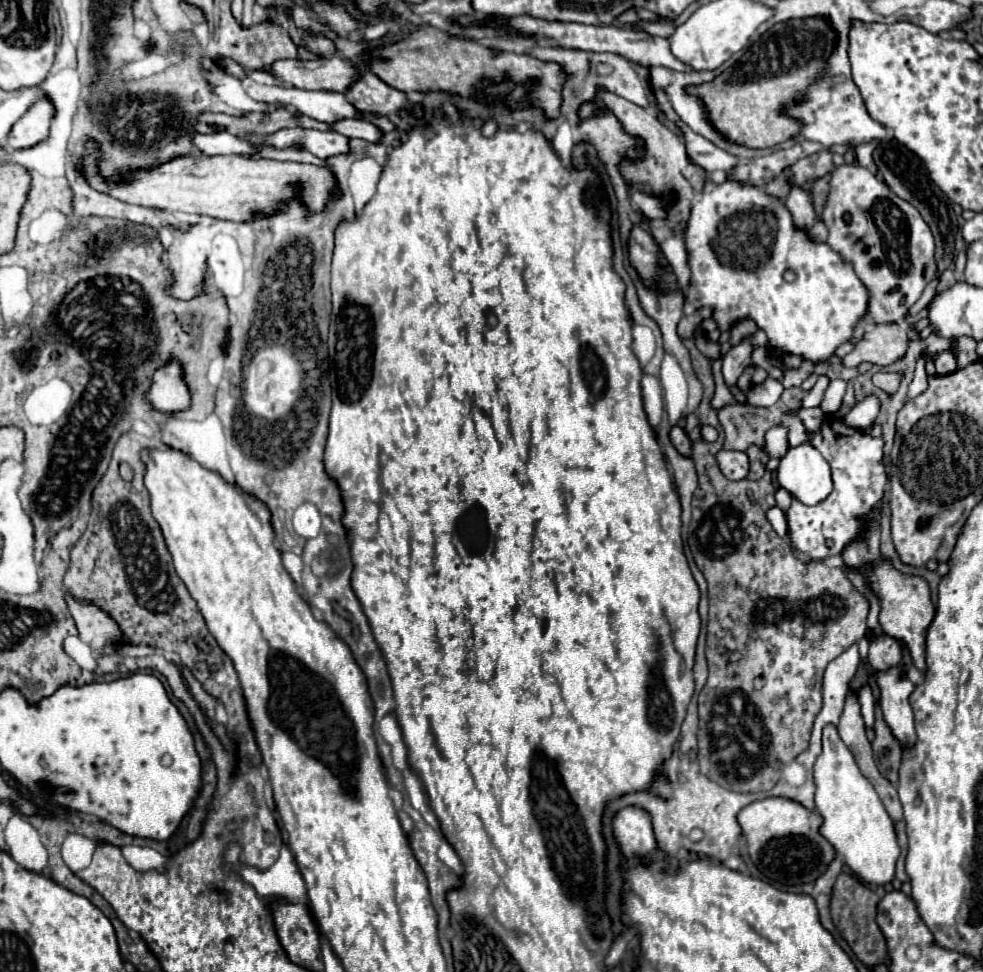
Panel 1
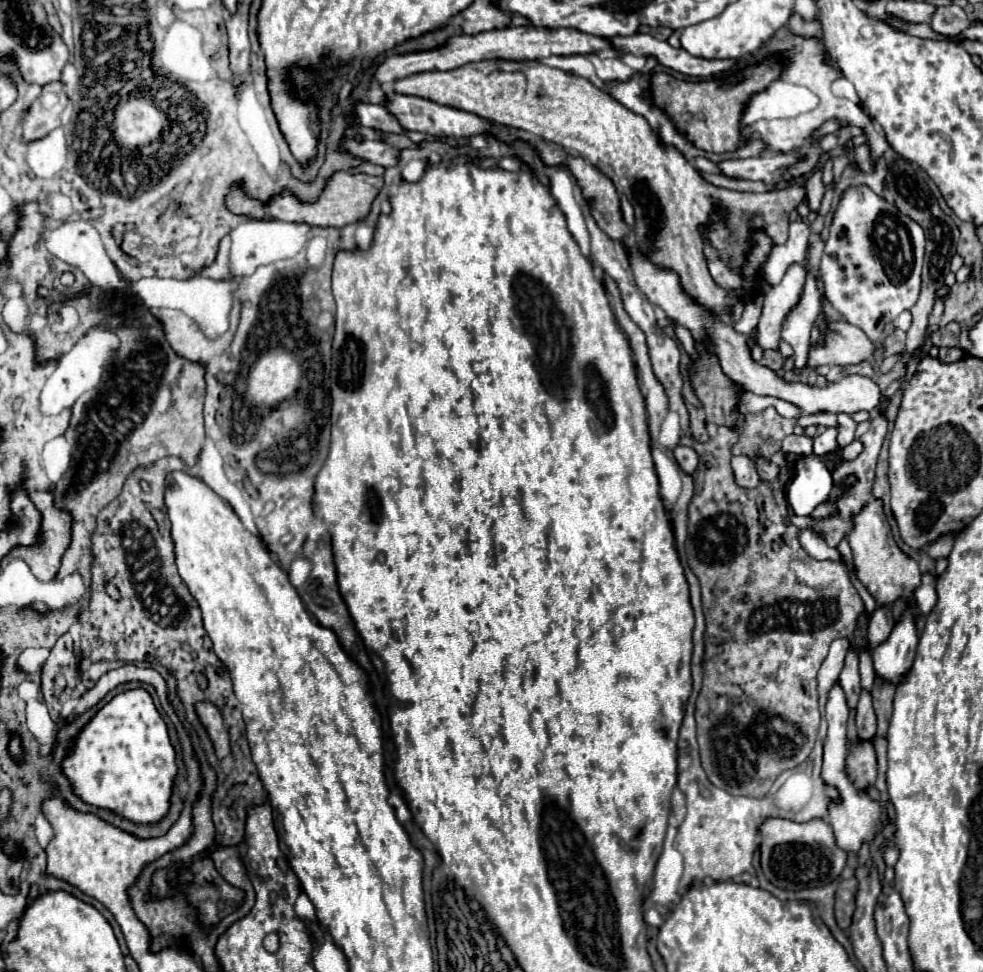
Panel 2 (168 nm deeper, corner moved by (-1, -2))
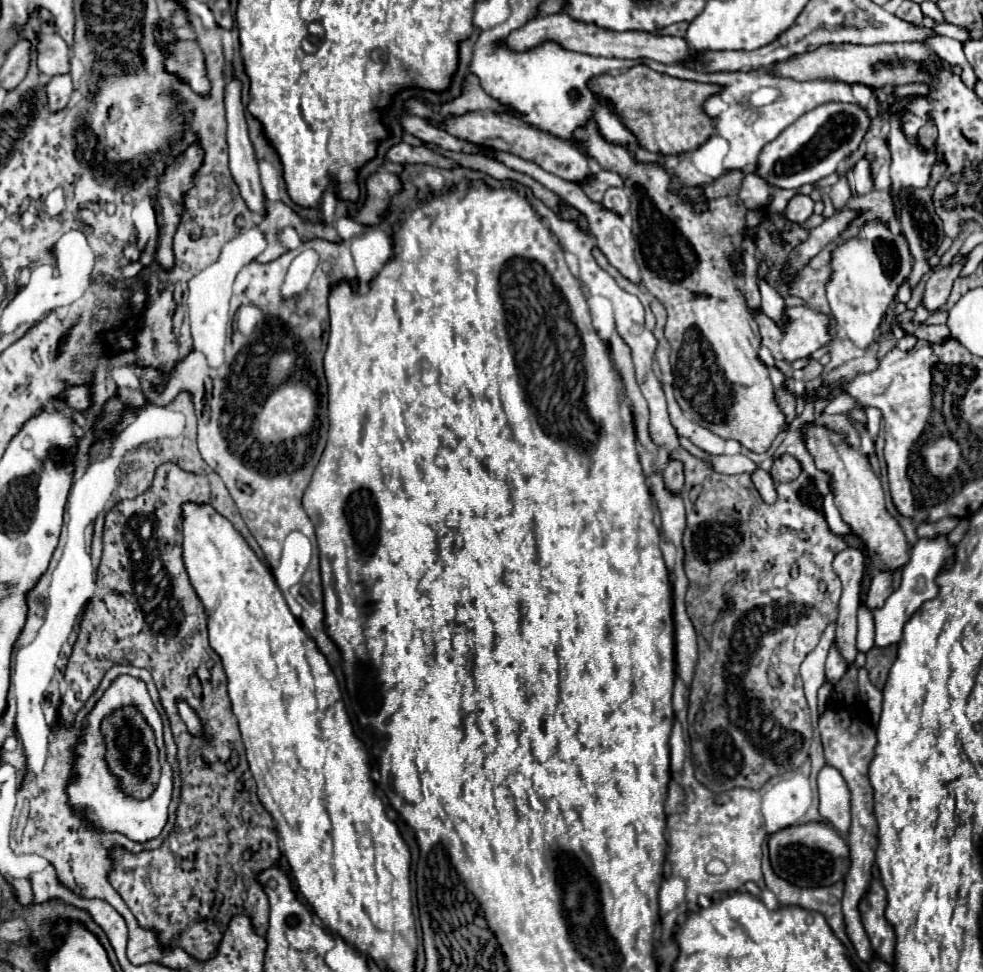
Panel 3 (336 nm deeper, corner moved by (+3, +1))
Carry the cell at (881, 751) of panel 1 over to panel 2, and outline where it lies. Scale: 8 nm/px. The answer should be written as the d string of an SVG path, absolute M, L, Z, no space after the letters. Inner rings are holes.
M875 678L873 690L873 708L877 714L877 738L885 738L889 730L889 720L893 716L893 698L895 698L895 688L891 684L885 684L885 680Z

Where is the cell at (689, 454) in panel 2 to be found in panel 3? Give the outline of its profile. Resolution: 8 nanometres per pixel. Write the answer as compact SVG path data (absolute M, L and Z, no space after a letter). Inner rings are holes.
M669 461L667 469L663 471L663 481L665 481L665 489L669 493L681 493L683 489L683 473L681 473L681 463L679 461Z

